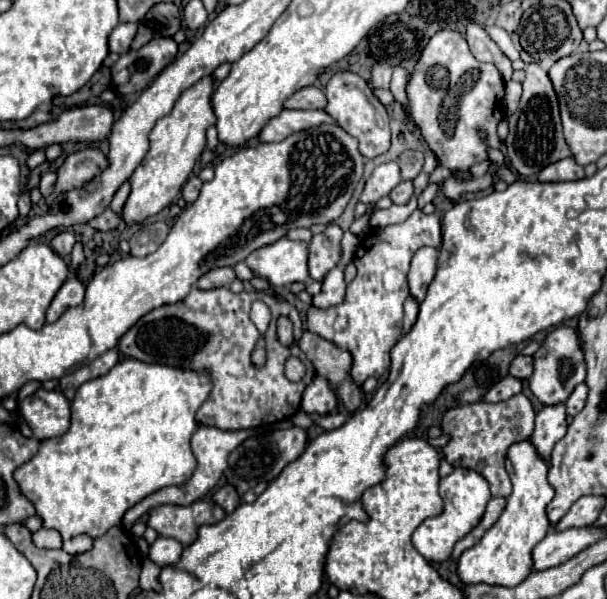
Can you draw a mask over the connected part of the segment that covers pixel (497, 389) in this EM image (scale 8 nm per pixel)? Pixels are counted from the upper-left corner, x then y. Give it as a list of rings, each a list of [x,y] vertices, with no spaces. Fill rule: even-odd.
[[[505,377],[503,381],[499,381],[497,385],[493,385],[489,389],[489,393],[485,395],[485,401],[489,403],[497,403],[497,401],[505,401],[517,393],[521,393],[521,387],[523,387],[523,381],[517,379],[517,377]]]

